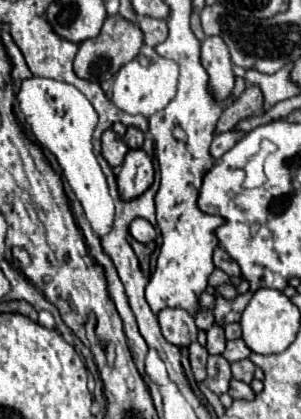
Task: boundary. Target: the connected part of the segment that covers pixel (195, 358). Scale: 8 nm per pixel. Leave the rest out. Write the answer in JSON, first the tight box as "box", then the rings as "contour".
{"box":[190,342,208,382],"contour":[[[194,342],[190,346],[190,366],[196,382],[202,382],[206,378],[206,360],[208,360],[208,350],[198,342]]]}

